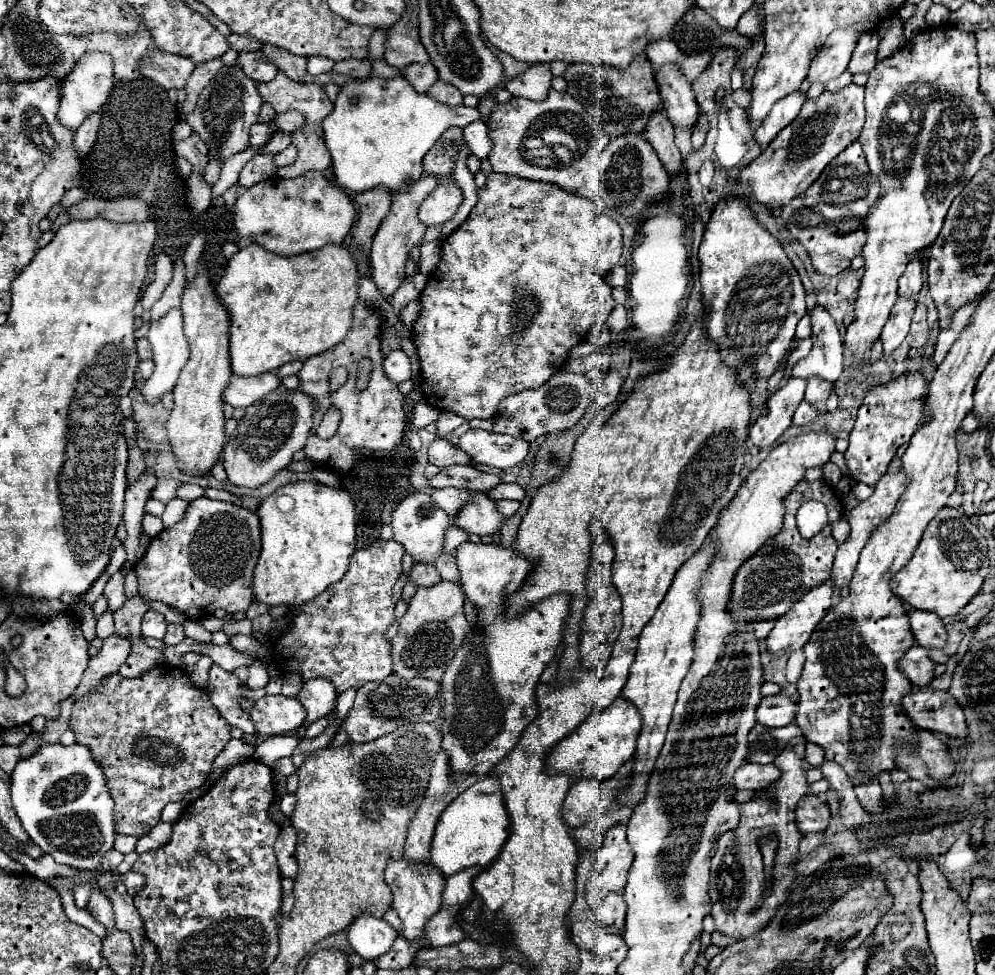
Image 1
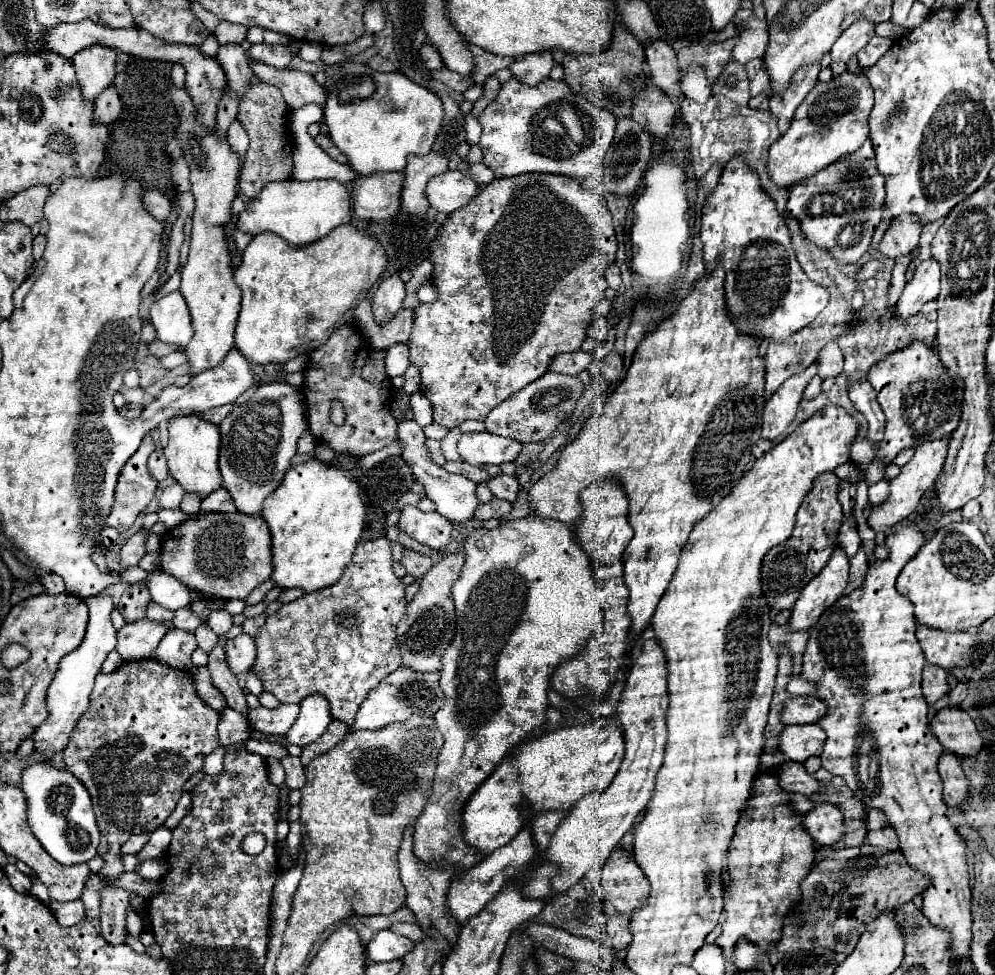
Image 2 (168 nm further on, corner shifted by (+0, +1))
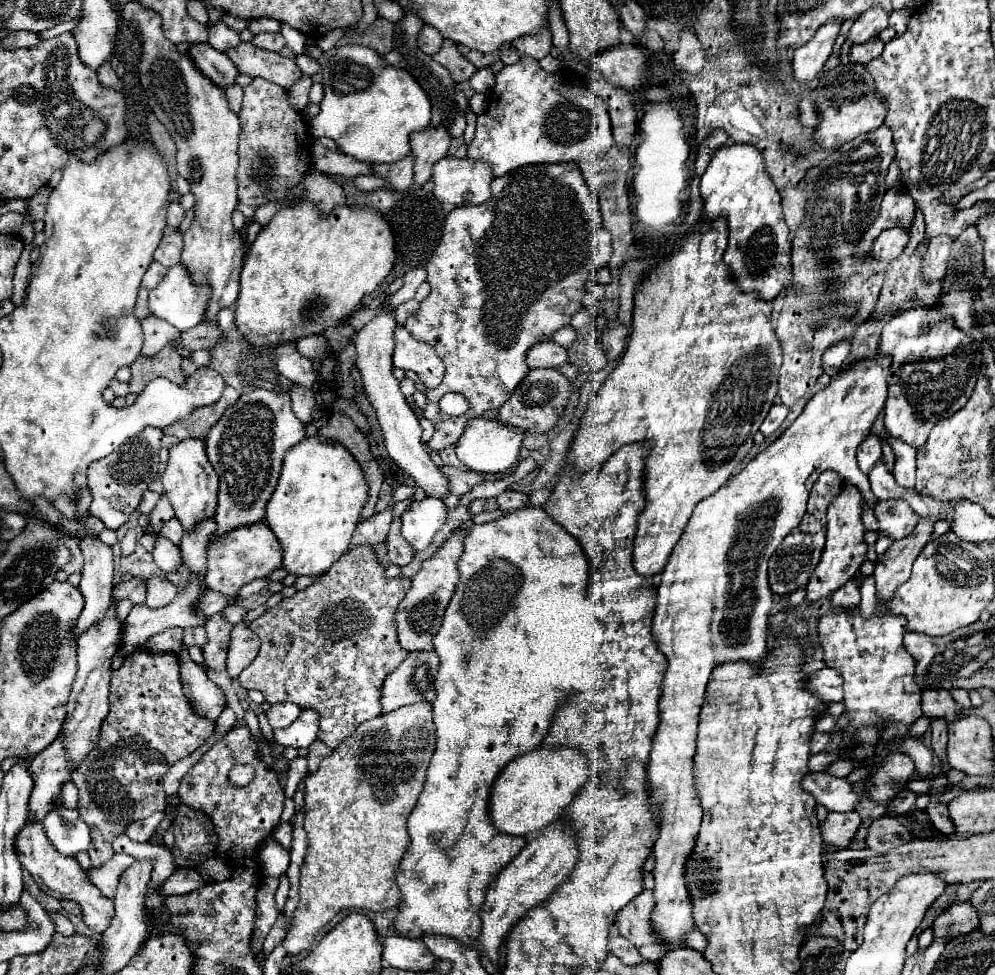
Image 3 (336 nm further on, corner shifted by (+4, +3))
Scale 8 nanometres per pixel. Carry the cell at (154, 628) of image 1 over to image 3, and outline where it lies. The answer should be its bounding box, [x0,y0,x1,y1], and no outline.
[147,578,177,608]

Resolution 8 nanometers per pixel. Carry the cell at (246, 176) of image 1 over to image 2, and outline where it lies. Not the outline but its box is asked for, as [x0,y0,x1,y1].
[237,76,293,198]

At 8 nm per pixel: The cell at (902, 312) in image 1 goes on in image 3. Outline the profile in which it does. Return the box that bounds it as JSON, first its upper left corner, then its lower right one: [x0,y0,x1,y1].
[921,236,953,284]

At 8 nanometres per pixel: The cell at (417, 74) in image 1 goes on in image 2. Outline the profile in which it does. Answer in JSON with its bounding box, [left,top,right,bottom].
[421,42,443,70]

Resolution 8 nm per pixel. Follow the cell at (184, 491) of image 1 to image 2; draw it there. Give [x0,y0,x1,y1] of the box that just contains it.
[159,484,185,508]

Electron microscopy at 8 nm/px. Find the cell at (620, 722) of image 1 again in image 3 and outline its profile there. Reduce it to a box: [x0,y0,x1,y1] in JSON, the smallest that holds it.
[489,746,591,836]

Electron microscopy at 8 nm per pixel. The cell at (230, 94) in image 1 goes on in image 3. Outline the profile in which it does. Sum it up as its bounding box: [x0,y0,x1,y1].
[207,22,239,52]

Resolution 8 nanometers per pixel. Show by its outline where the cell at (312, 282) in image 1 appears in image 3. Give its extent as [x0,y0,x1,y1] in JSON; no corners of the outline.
[235,204,393,348]

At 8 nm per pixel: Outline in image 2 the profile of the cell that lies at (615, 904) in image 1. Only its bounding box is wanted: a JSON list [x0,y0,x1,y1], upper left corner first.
[607,914,633,950]

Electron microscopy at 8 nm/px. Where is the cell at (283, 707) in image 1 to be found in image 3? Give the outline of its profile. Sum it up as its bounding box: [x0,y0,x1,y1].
[267,704,301,728]

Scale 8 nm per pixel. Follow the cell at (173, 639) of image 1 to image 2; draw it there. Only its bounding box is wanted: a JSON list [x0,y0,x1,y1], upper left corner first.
[173,606,203,632]

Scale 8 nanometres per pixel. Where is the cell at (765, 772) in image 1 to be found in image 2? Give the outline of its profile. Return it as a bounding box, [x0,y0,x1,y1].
[779,762,821,796]

